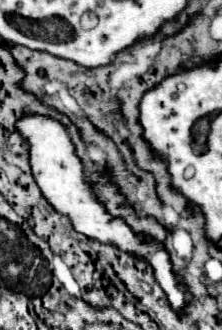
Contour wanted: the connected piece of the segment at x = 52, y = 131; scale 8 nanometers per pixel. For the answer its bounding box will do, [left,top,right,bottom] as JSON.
[17,116,187,310]

